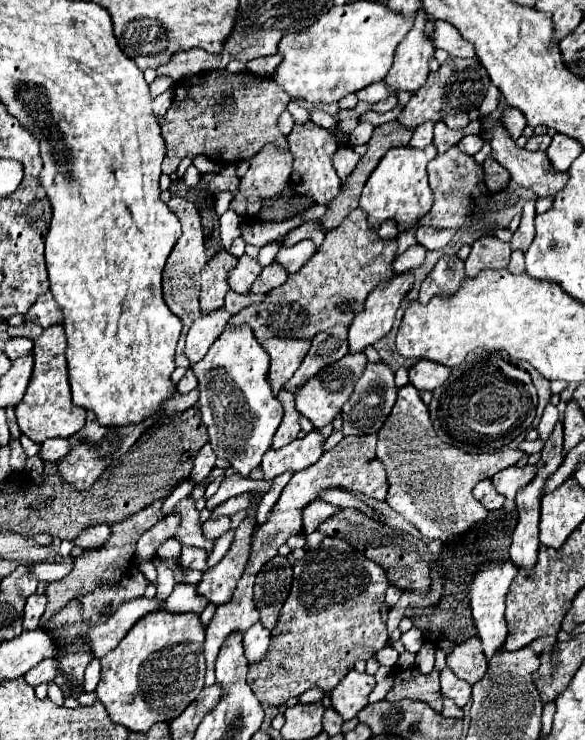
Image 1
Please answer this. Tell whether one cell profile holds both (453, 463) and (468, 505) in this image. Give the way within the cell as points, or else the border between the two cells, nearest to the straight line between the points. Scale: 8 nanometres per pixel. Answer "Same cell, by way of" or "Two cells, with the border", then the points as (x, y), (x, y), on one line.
Same cell, by way of (458, 484)

